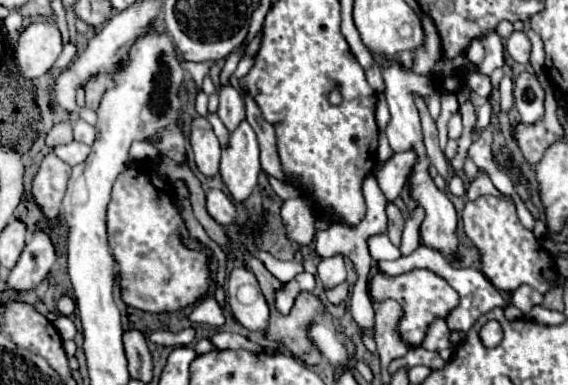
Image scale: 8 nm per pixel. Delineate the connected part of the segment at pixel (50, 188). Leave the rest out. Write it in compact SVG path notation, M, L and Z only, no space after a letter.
M50 153L44 157L44 161L40 163L40 169L36 173L32 193L34 193L34 199L38 201L38 207L42 209L42 213L52 221L60 213L60 201L64 197L70 171L72 171L72 167L68 163L64 163L54 153Z

